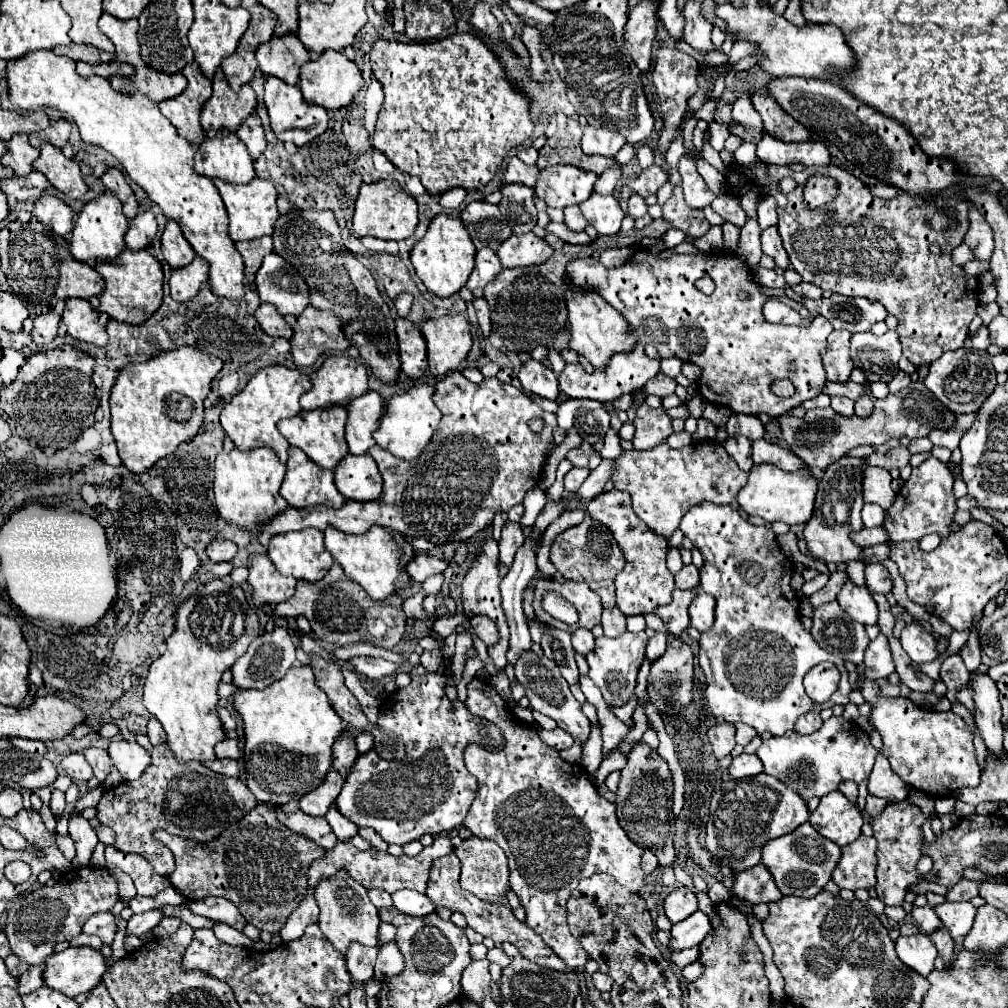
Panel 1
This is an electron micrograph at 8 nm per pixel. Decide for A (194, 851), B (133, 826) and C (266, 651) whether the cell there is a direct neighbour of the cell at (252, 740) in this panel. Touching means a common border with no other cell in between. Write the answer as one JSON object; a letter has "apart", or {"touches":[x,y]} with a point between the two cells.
{"A":{"touches":[267,802]},"B":{"touches":[251,791]},"C":{"touches":[271,683]}}

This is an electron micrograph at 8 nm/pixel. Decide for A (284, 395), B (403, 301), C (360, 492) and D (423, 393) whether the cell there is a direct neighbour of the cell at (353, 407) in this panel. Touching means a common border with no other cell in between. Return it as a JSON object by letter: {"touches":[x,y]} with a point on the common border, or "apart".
{"A":"apart","B":"apart","C":{"touches":[357,454]},"D":{"touches":[379,423]}}

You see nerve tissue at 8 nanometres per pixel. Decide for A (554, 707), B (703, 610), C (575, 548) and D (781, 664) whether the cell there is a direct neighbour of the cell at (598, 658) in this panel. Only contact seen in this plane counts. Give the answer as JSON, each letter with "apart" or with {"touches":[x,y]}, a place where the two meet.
{"A":"apart","B":"apart","C":"apart","D":"apart"}

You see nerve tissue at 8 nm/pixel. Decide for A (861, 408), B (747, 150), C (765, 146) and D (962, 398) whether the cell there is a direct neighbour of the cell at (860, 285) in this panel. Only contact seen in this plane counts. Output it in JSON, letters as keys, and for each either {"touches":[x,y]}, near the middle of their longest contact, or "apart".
{"A":"apart","B":{"touches":[742,164]},"C":{"touches":[771,164]},"D":{"touches":[948,351]}}

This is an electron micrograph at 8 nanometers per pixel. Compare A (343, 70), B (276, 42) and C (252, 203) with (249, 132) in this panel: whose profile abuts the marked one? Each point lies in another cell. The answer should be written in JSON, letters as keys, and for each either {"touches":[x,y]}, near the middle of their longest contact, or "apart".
{"A":"apart","B":"apart","C":"apart"}

